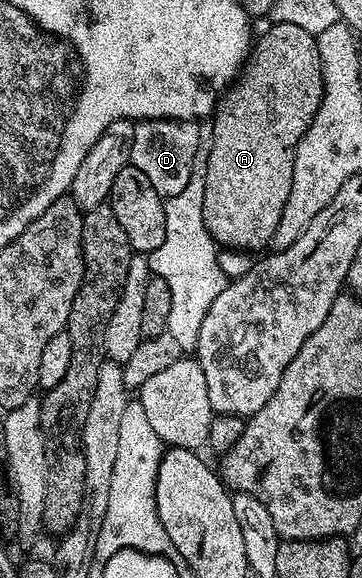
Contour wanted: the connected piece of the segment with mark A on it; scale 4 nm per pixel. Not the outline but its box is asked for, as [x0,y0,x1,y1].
[204,22,322,252]

